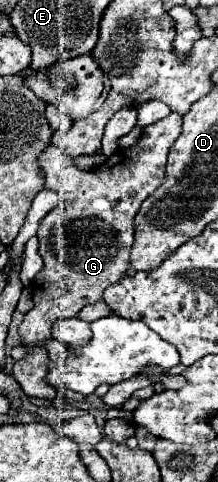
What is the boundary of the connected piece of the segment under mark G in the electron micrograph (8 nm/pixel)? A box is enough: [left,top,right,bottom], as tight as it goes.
[19,113,181,345]

